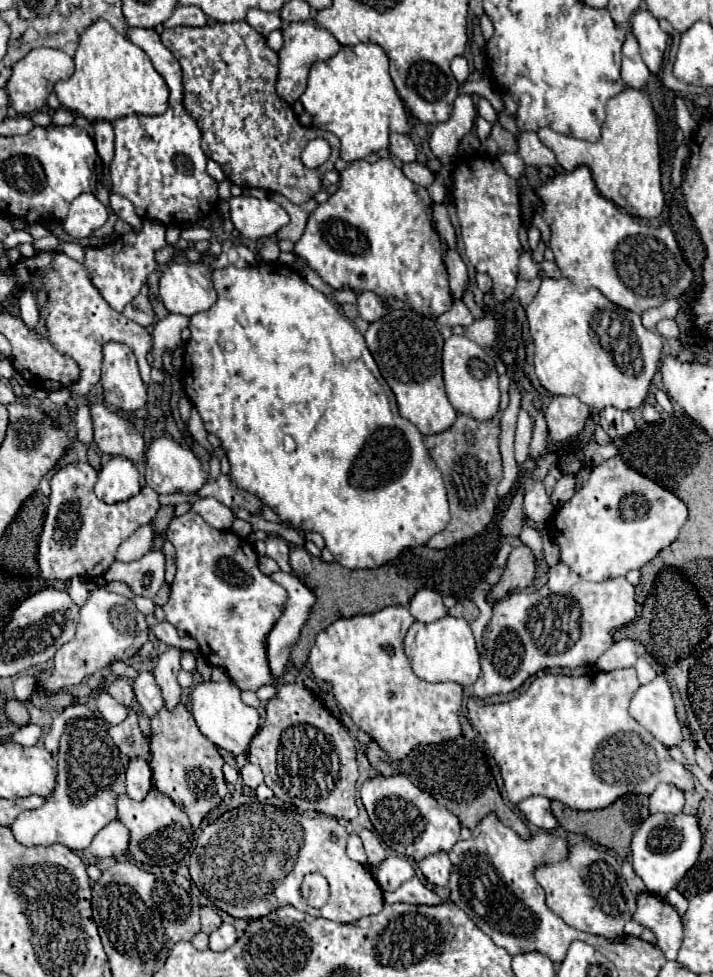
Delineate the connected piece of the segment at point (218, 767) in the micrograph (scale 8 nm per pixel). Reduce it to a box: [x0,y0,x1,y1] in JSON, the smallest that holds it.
[122,702,228,828]

